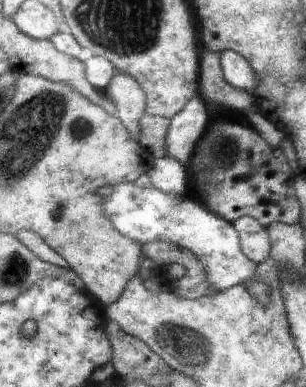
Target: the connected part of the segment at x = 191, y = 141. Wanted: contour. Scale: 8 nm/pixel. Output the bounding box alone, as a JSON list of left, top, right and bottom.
[164,95,208,165]

